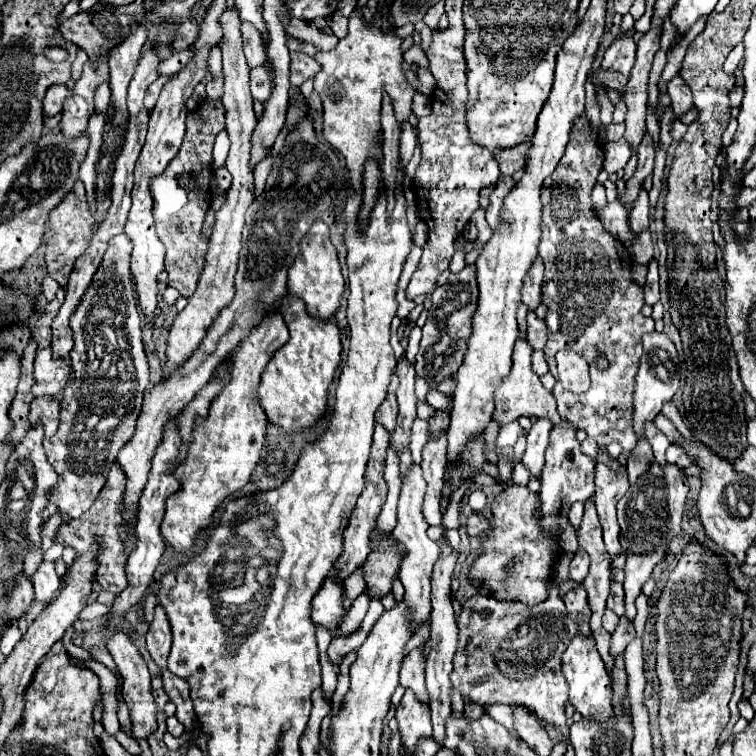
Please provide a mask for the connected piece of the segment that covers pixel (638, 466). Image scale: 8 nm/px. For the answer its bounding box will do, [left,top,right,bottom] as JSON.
[627,436,653,480]

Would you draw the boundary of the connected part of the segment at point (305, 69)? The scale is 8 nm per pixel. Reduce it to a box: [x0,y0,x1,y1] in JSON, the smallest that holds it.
[291,52,319,86]

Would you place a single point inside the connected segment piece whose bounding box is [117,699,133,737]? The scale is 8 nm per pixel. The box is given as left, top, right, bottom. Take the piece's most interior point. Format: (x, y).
(123, 712)

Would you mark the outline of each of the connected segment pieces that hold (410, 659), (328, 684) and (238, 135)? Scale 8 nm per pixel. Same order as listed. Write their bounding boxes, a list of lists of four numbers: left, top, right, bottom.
[[399,648,427,704],[319,650,337,694],[161,8,257,380]]

